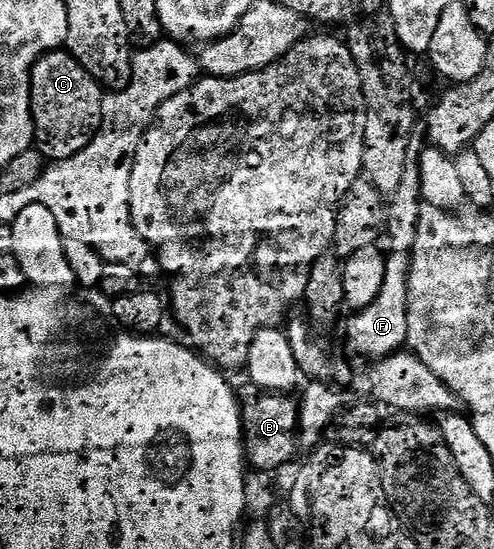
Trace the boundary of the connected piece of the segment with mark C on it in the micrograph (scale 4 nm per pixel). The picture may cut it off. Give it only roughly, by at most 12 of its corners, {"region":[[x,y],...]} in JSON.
{"region":[[64,49],[31,72],[36,149],[50,163],[101,128],[103,87]]}

